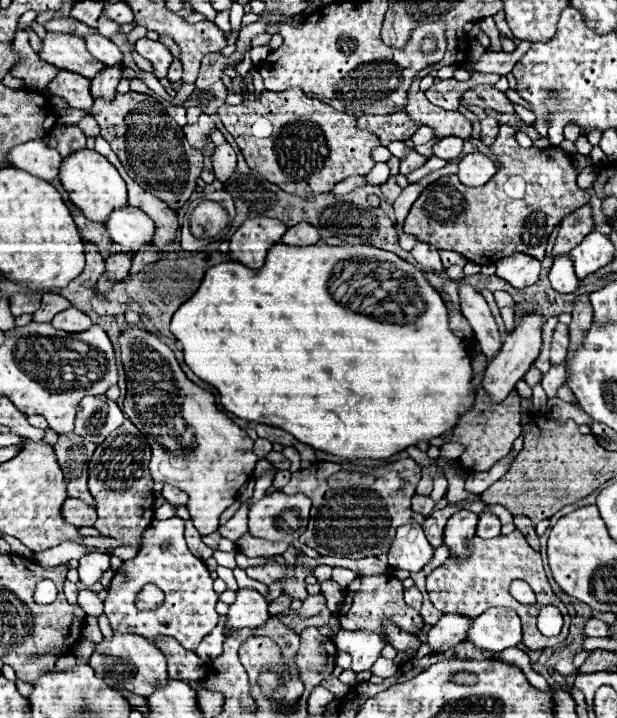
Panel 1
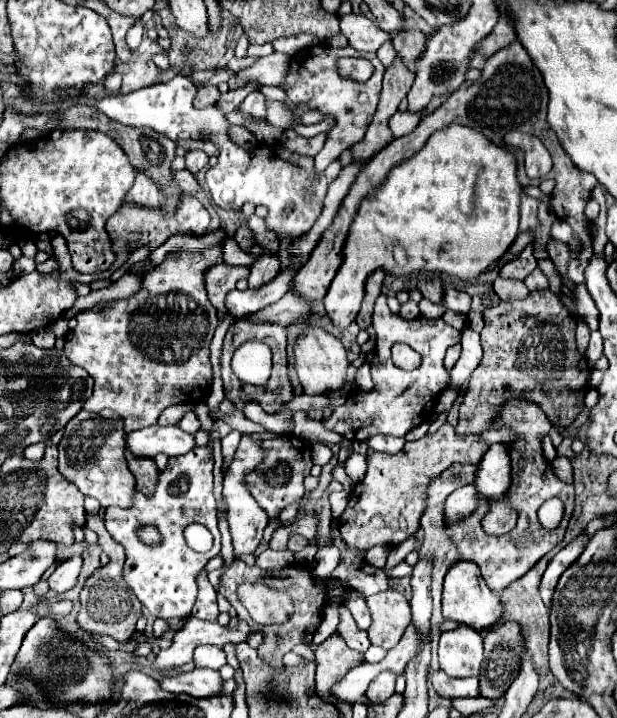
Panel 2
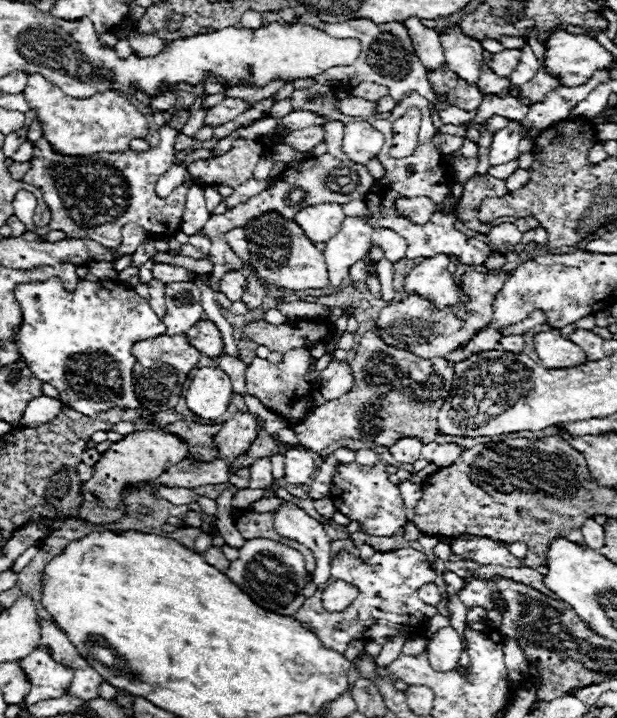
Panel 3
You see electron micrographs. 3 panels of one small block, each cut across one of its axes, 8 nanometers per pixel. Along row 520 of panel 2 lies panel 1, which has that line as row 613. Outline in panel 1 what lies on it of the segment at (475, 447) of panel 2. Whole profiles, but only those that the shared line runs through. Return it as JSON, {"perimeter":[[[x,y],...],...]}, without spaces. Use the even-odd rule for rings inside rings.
{"perimeter":[[[358,574],[358,578],[352,584],[348,584],[344,602],[338,612],[342,628],[344,630],[370,630],[370,632],[378,632],[380,636],[384,636],[382,634],[382,620],[392,620],[402,630],[406,630],[410,634],[418,634],[420,628],[424,626],[424,620],[418,610],[414,610],[412,606],[406,606],[402,592],[404,592],[402,582],[388,576],[388,574],[380,574],[378,578]]]}

